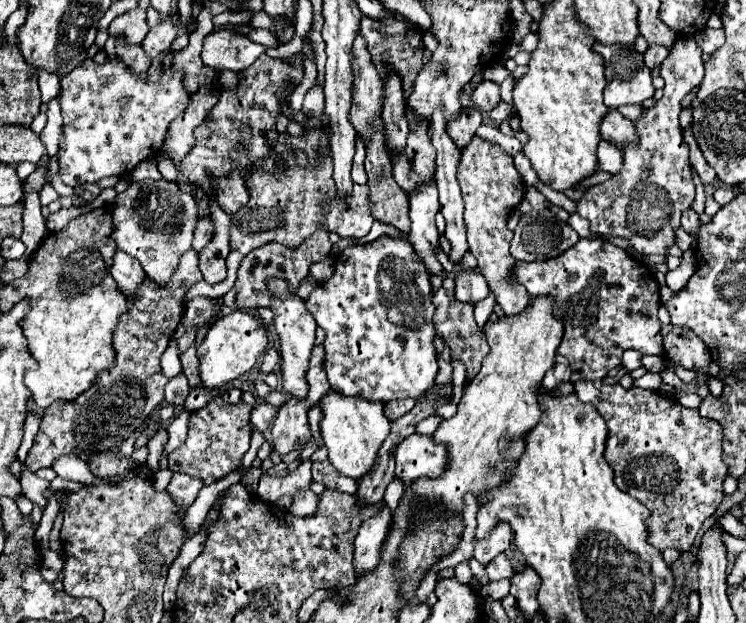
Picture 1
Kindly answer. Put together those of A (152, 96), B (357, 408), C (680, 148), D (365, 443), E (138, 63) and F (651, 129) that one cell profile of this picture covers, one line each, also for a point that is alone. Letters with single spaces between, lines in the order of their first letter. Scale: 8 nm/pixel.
A
B D
C F
E

